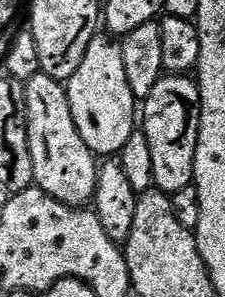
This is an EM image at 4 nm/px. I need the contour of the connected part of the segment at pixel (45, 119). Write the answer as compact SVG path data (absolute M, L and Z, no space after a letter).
M37 72L26 85L26 129L32 150L34 184L43 188L62 204L86 206L93 201L98 177L99 157L80 138L76 121L72 118L72 106L68 106L68 94L63 81L48 78Z

